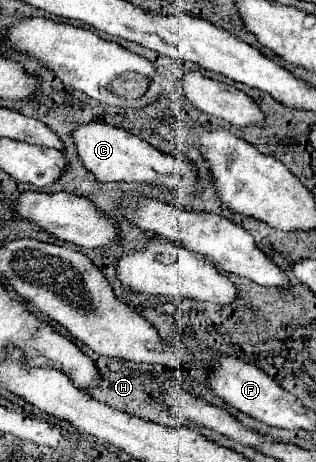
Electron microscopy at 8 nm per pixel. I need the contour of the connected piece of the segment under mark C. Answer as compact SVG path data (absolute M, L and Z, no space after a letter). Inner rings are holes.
M86 124L80 126L76 132L72 132L72 138L76 140L78 146L78 156L82 160L82 164L96 176L96 180L100 182L136 182L136 184L152 184L158 188L166 188L170 192L176 192L180 188L180 194L194 194L196 192L196 184L198 184L198 172L196 166L184 158L184 156L172 156L172 154L164 154L160 150L156 150L154 146L150 146L148 142L132 136L130 132L122 130L122 128L114 128L108 124Z

